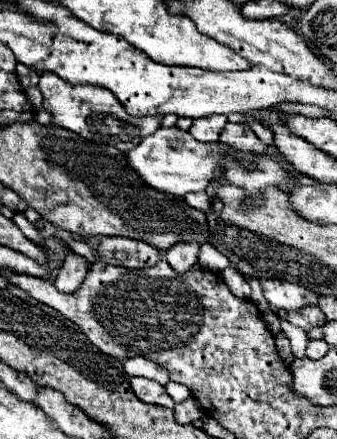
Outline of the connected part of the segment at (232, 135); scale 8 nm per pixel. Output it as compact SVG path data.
M227 123L227 127L219 135L219 141L241 151L267 151L267 145L243 123Z

